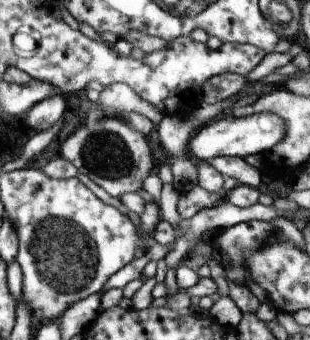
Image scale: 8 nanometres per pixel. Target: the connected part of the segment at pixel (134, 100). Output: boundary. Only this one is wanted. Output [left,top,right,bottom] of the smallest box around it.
[96,83,164,127]

